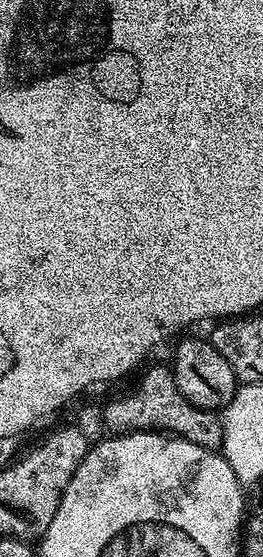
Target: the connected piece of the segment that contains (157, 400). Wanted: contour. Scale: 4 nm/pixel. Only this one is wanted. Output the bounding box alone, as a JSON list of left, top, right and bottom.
[103,364,225,451]

